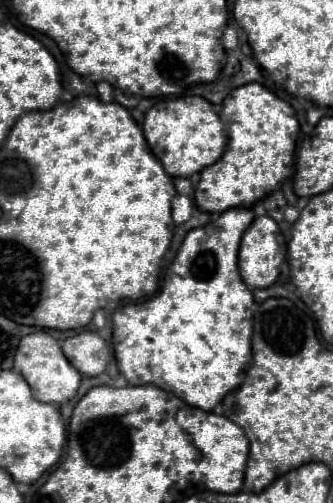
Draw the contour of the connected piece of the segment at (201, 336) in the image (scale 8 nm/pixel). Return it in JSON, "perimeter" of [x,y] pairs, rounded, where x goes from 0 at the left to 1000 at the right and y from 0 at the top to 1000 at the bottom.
{"perimeter":[[[703,412],[703,416],[685,416],[673,419],[661,431],[655,431],[655,443],[631,443],[631,447],[613,447],[613,451],[595,451],[595,455],[577,455],[565,459],[565,467],[553,471],[553,483],[523,515],[523,523],[498,535],[492,543],[492,567],[486,575],[444,598],[432,602],[390,602],[390,606],[372,606],[360,614],[342,618],[336,626],[336,682],[342,682],[342,706],[348,706],[348,718],[354,718],[354,734],[360,742],[378,750],[378,757],[390,765],[468,765],[492,777],[511,777],[523,785],[535,785],[559,805],[571,809],[595,809],[607,817],[637,817],[643,805],[655,797],[667,797],[667,789],[709,773],[727,753],[739,750],[739,738],[751,734],[757,726],[757,694],[751,694],[751,670],[757,670],[757,606],[763,606],[763,590],[757,590],[757,579],[751,571],[727,559],[721,543],[715,543],[715,483],[739,459],[739,451],[763,439],[763,416],[751,412]]]}

